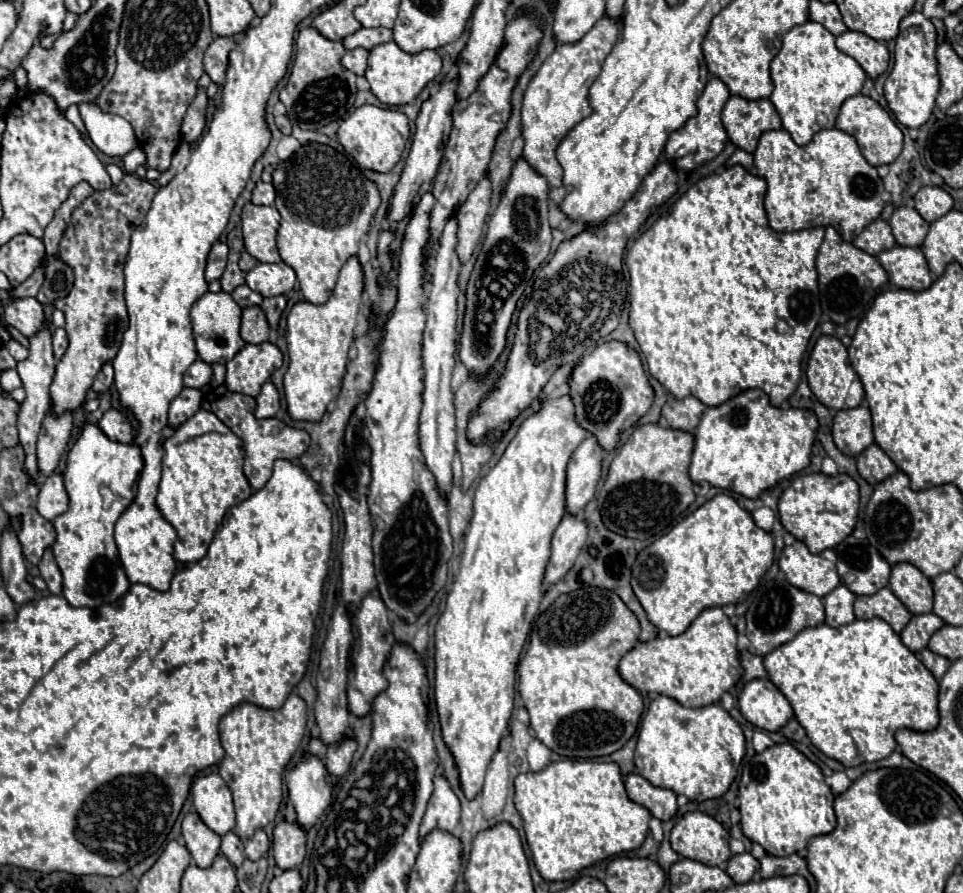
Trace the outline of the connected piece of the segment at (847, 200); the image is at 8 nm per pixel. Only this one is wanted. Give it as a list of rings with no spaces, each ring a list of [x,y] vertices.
[[[784,128],[764,132],[754,164],[768,184],[764,206],[776,232],[834,226],[846,242],[852,242],[884,208],[882,178],[862,156],[856,138],[844,130],[820,130],[806,146],[798,146]]]

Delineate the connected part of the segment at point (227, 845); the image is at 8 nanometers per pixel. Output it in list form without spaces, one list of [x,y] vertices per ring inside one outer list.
[[[226,832],[222,836],[222,854],[226,854],[234,866],[240,866],[244,860],[244,842],[234,832]]]

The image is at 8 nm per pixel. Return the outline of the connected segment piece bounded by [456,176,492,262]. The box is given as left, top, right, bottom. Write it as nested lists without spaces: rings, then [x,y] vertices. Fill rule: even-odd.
[[[484,176],[476,188],[470,192],[468,200],[458,208],[458,256],[460,262],[466,262],[480,236],[482,236],[482,228],[486,222],[486,214],[490,210],[490,198],[492,198],[492,186],[490,186],[490,178]]]

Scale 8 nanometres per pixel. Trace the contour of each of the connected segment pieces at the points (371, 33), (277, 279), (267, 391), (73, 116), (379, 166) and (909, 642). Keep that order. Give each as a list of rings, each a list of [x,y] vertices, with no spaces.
[[[360,28],[354,34],[346,36],[342,40],[342,44],[348,50],[354,50],[354,48],[372,50],[374,46],[378,46],[382,42],[390,42],[390,40],[392,40],[392,30],[390,28]]]
[[[284,262],[256,264],[246,274],[246,284],[262,296],[280,296],[280,294],[288,294],[294,288],[296,274]]]
[[[266,382],[260,390],[260,394],[256,396],[256,418],[272,418],[278,408],[280,408],[280,396],[278,396],[278,390],[272,382]]]
[[[70,106],[70,110],[66,110],[66,118],[78,128],[78,132],[80,132],[82,136],[86,136],[86,128],[84,128],[84,122],[82,122],[82,118],[80,118],[78,106]]]
[[[370,104],[356,108],[338,128],[338,142],[346,148],[346,152],[362,168],[376,170],[376,172],[392,170],[392,166],[402,156],[408,136],[410,136],[410,126],[408,126],[406,114],[402,114],[400,110],[378,108],[378,106],[370,106]]]
[[[934,612],[918,614],[918,616],[912,616],[912,620],[900,632],[900,638],[908,650],[920,652],[928,646],[928,640],[932,638],[932,634],[936,630],[940,630],[942,626],[944,626],[944,620],[940,616],[936,616]]]

